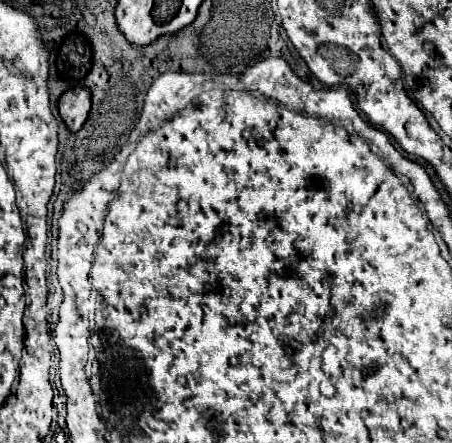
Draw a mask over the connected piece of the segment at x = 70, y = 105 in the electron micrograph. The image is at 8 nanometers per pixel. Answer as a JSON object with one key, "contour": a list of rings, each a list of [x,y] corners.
{"contour":[[[73,87],[65,91],[59,99],[59,113],[69,131],[79,131],[87,121],[91,109],[91,93],[85,87]]]}

